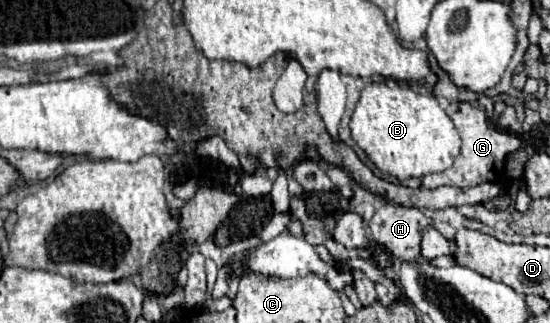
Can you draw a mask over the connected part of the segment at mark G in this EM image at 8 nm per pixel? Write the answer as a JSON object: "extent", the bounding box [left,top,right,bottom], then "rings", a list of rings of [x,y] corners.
{"extent":[422,101,522,189],"rings":[[[452,101],[446,105],[446,113],[448,117],[454,121],[454,127],[458,129],[460,137],[462,137],[462,151],[456,157],[454,165],[442,173],[434,173],[434,175],[426,175],[422,179],[422,185],[426,189],[436,189],[442,185],[452,185],[452,187],[474,187],[480,185],[484,181],[498,181],[504,175],[504,159],[508,153],[516,151],[522,141],[518,135],[512,133],[504,133],[500,129],[494,129],[492,123],[488,123],[486,113],[482,109],[478,109],[476,105],[470,103],[462,103],[462,101]]]}

